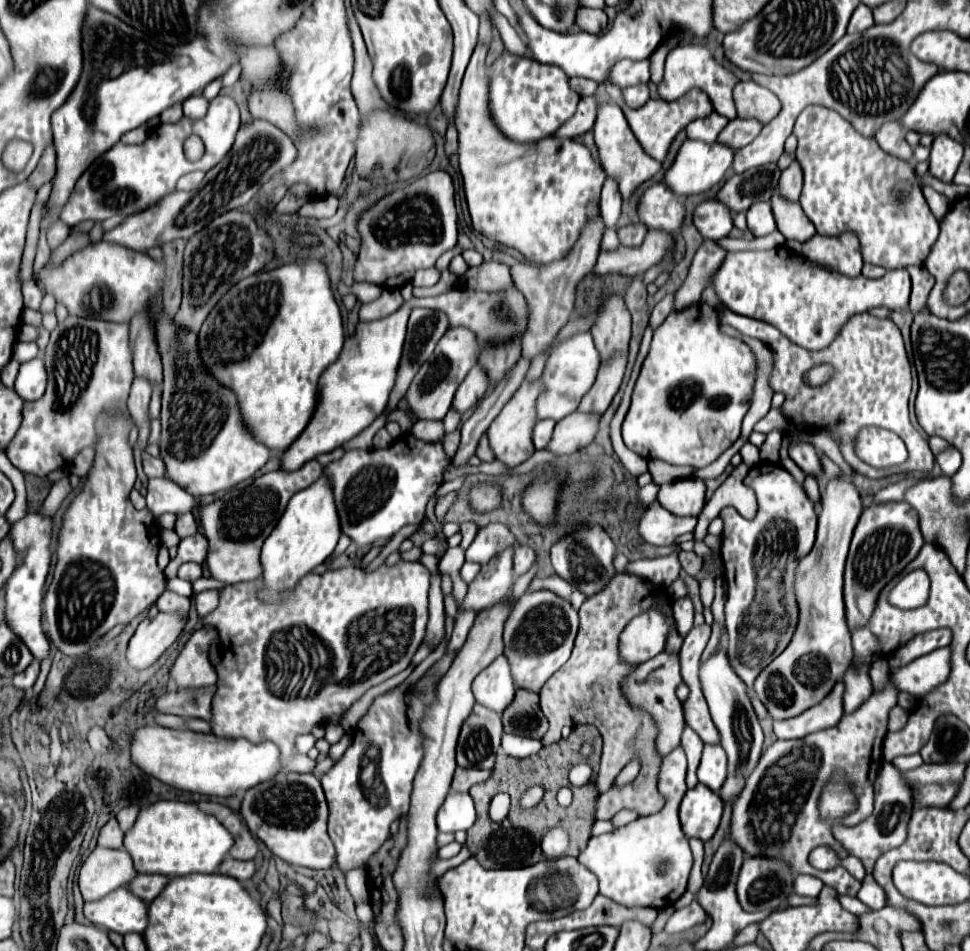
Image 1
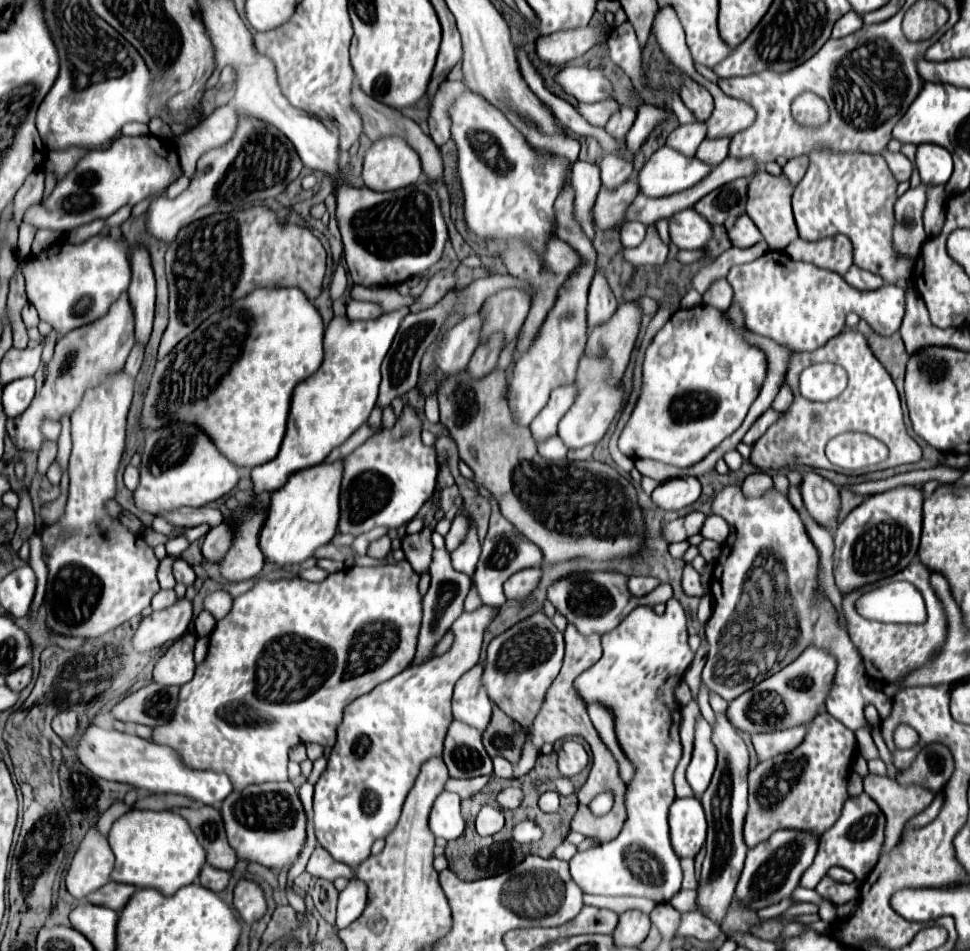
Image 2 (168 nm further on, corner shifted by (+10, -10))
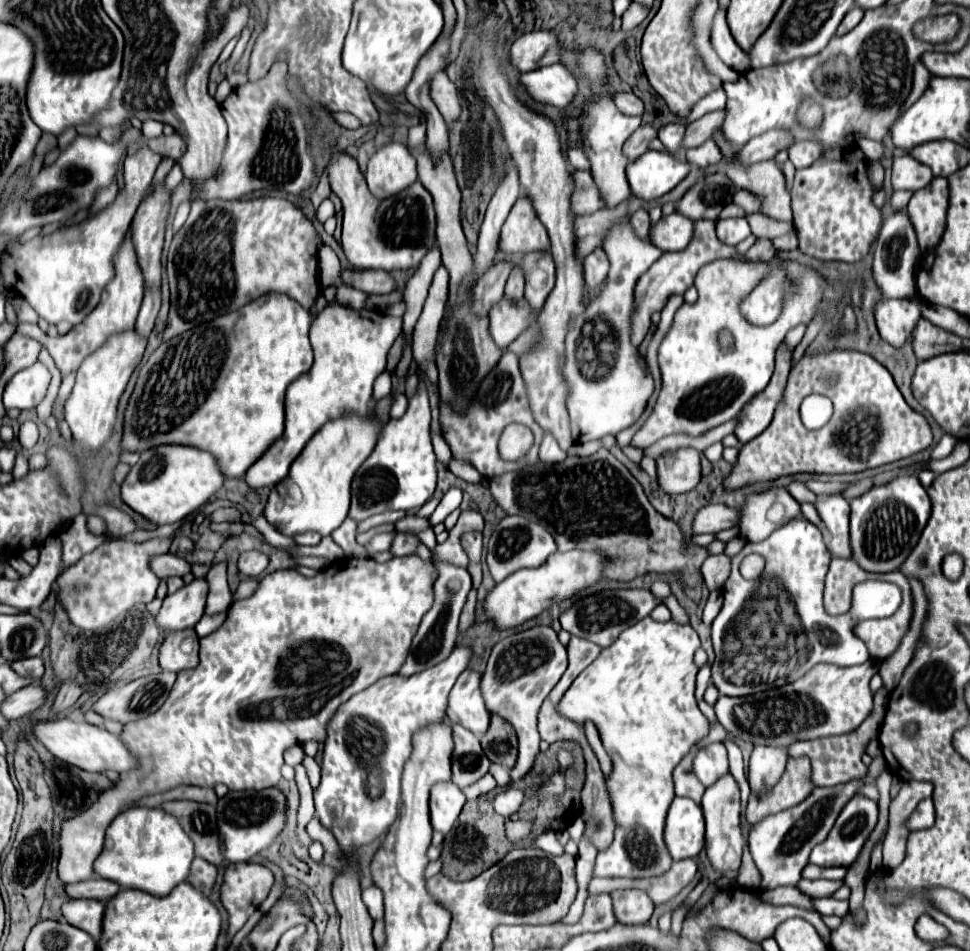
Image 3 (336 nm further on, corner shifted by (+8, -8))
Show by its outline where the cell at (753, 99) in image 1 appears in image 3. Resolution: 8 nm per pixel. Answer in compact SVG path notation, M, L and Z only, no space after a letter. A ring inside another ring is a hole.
M722 109L722 111L708 113L708 115L704 115L702 119L690 123L690 125L688 125L688 133L686 133L686 137L684 137L684 149L700 147L704 141L708 141L716 131L722 129L724 119L726 119L726 111Z

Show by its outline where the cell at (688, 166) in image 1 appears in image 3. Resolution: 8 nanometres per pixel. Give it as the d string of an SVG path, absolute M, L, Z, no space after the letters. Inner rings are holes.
M646 151L640 161L626 167L632 193L640 193L648 201L672 191L688 173L688 161L662 151Z

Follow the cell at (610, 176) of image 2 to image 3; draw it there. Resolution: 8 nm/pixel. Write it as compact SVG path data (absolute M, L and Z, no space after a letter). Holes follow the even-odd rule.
M642 125L640 129L636 129L636 133L632 133L632 137L624 143L624 149L622 149L622 153L628 157L630 163L636 161L648 149L648 143L652 137L656 137L656 129L652 125Z

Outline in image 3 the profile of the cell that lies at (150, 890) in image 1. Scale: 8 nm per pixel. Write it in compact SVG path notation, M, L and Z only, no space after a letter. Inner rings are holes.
M92 879L80 885L66 885L66 893L72 899L98 899L104 903L108 903L118 891L120 891L120 885L108 879Z

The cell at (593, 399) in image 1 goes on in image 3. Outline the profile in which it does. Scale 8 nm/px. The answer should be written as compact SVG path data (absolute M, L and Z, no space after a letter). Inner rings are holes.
M696 221L696 237L692 239L692 245L688 245L688 249L684 251L676 251L676 253L664 253L664 257L660 257L660 261L656 261L636 283L634 287L634 315L632 315L632 325L630 325L630 339L632 345L638 347L642 343L642 339L646 337L646 331L650 327L650 315L654 311L662 311L662 307L666 305L670 295L684 295L684 291L694 283L696 273L716 261L716 259L728 259L734 255L734 247L728 247L726 243L722 243L716 237L714 231L714 221Z

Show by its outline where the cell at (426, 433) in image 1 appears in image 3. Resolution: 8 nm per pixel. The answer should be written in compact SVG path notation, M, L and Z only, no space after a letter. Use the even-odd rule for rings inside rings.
M440 265L440 269L434 275L428 299L424 303L424 311L414 327L414 361L426 369L430 382L436 387L438 370L434 360L434 349L440 331L440 321L444 317L444 307L448 301L448 289L450 277L446 267Z

